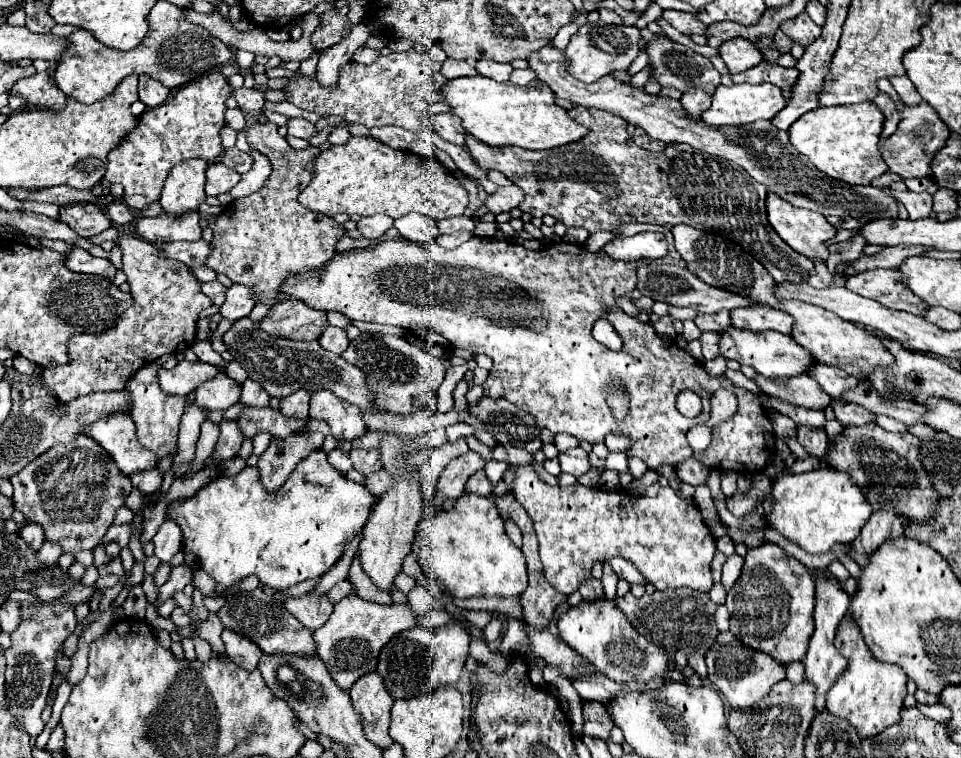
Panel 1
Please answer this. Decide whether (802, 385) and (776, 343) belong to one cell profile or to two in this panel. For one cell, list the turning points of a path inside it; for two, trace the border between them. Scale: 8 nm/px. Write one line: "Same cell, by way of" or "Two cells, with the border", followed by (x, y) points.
Two cells, with the border (758, 375), (764, 376), (765, 378), (771, 380), (795, 379), (795, 376), (810, 375)

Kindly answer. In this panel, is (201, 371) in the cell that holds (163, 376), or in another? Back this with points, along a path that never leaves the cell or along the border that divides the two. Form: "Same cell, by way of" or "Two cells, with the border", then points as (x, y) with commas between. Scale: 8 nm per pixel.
Same cell, by way of (177, 383)

